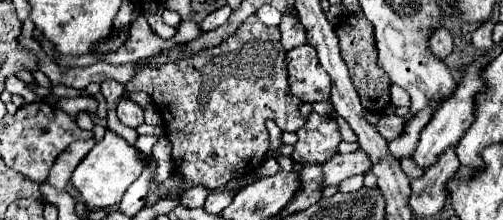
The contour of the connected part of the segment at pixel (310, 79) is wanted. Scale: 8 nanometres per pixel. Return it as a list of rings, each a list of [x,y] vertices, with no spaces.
[[[311,44],[297,46],[287,52],[289,90],[301,102],[323,102],[329,100],[331,78],[319,64],[317,50]]]

